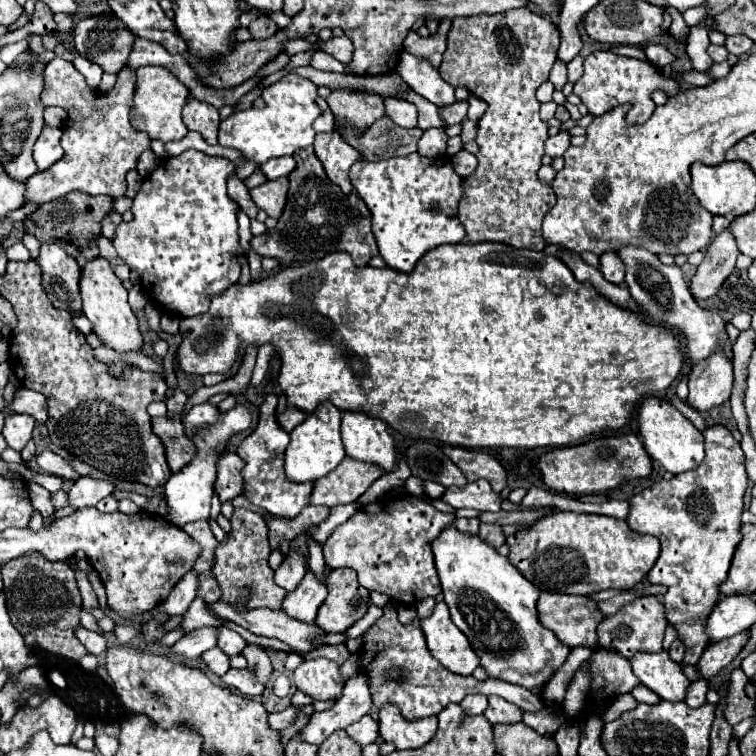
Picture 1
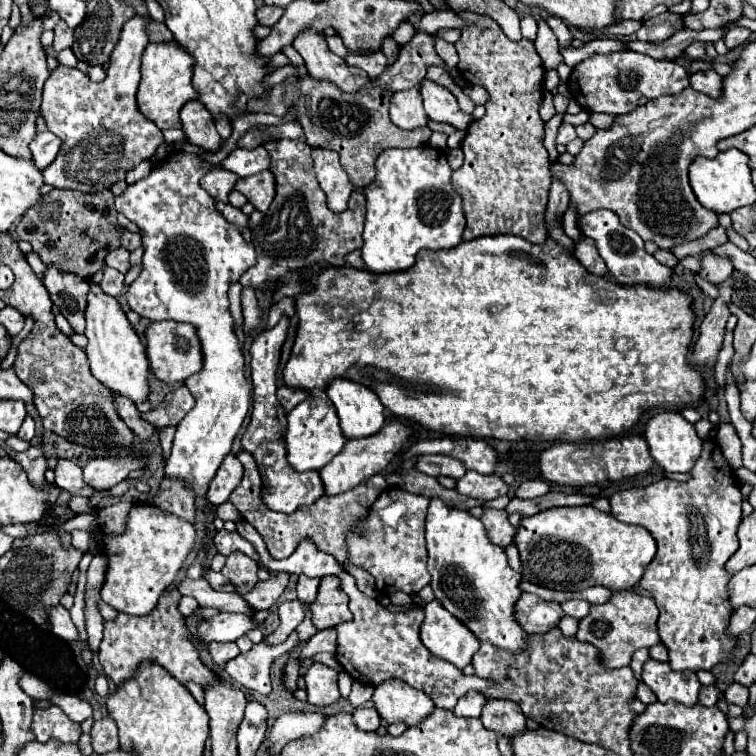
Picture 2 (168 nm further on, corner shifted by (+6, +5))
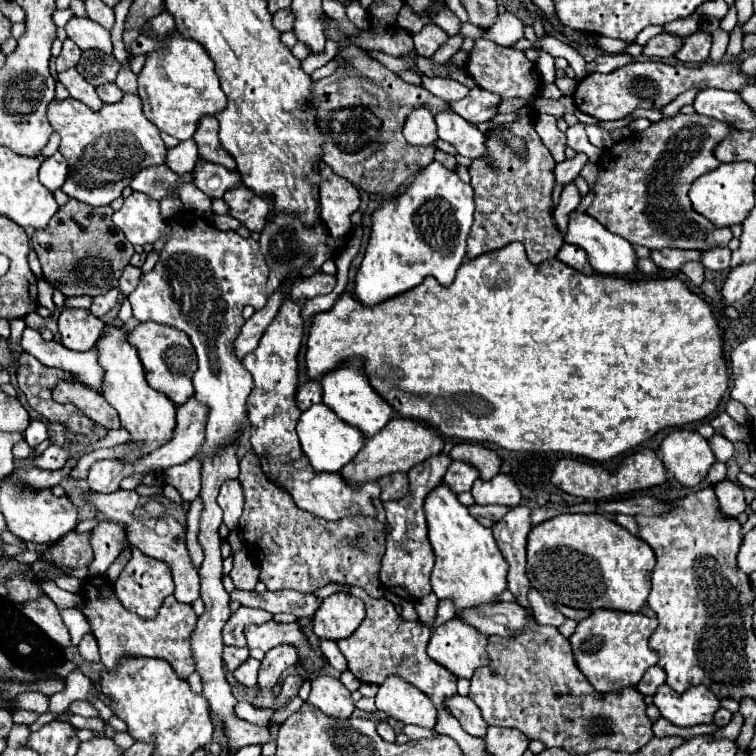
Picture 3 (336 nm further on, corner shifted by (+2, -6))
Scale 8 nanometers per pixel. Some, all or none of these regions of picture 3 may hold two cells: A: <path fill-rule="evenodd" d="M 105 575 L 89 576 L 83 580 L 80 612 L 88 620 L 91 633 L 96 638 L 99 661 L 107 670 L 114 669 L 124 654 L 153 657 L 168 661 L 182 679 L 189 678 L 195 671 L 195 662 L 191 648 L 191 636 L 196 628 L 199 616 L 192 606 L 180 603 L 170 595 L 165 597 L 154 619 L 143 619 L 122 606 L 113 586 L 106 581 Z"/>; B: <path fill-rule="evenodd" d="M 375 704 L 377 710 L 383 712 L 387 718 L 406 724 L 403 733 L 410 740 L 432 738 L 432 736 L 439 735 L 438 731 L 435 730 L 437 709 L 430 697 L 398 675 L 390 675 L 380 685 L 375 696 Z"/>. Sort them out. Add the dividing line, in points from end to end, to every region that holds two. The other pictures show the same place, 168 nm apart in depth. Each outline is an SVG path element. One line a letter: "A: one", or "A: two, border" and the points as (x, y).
A: one
B: two, border (406, 724), (417, 724), (425, 728), (434, 729)

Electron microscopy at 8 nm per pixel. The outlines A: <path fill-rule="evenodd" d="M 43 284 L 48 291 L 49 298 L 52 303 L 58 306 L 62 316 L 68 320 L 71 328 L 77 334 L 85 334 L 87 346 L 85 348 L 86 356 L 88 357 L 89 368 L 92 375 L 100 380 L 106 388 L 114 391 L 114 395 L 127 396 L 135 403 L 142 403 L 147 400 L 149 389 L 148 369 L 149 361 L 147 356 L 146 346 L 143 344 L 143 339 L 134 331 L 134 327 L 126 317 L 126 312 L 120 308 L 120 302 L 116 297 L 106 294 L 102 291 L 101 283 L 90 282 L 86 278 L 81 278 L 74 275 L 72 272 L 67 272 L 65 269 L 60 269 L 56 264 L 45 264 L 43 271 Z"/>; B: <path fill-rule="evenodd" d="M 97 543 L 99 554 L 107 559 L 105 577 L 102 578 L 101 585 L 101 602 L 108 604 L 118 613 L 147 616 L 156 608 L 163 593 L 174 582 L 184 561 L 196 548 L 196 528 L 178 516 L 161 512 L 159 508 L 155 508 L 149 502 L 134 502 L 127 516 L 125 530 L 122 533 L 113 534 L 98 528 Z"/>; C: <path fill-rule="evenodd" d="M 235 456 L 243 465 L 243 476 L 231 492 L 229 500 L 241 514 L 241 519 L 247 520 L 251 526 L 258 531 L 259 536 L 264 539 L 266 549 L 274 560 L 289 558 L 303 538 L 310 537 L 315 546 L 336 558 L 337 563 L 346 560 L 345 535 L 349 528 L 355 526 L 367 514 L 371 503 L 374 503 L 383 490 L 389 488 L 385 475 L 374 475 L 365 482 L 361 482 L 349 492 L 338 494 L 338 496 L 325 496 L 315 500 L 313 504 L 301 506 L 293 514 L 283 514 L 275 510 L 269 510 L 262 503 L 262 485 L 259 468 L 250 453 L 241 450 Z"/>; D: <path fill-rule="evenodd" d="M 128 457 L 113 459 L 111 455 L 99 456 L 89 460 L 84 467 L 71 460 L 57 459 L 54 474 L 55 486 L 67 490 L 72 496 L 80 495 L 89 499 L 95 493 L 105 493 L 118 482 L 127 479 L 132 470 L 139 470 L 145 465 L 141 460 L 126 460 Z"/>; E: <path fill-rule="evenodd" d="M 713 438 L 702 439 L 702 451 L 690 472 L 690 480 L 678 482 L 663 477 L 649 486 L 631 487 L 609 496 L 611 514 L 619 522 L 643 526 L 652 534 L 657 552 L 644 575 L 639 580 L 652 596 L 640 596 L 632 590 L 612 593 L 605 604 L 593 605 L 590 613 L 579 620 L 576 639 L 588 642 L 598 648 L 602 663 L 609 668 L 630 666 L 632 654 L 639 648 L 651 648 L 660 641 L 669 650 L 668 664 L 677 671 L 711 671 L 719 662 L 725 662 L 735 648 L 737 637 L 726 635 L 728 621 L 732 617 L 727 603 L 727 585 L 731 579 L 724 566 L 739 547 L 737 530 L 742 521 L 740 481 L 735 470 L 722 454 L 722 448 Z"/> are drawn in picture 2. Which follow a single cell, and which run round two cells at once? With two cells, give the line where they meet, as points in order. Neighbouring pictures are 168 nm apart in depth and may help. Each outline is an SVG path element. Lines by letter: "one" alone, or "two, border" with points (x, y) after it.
A: two, border (88, 281), (86, 304), (83, 312), (83, 332)
B: one
C: one
D: two, border (83, 467), (82, 479), (95, 492)
E: two, border (650, 597), (653, 599), (658, 610), (656, 627), (661, 640)

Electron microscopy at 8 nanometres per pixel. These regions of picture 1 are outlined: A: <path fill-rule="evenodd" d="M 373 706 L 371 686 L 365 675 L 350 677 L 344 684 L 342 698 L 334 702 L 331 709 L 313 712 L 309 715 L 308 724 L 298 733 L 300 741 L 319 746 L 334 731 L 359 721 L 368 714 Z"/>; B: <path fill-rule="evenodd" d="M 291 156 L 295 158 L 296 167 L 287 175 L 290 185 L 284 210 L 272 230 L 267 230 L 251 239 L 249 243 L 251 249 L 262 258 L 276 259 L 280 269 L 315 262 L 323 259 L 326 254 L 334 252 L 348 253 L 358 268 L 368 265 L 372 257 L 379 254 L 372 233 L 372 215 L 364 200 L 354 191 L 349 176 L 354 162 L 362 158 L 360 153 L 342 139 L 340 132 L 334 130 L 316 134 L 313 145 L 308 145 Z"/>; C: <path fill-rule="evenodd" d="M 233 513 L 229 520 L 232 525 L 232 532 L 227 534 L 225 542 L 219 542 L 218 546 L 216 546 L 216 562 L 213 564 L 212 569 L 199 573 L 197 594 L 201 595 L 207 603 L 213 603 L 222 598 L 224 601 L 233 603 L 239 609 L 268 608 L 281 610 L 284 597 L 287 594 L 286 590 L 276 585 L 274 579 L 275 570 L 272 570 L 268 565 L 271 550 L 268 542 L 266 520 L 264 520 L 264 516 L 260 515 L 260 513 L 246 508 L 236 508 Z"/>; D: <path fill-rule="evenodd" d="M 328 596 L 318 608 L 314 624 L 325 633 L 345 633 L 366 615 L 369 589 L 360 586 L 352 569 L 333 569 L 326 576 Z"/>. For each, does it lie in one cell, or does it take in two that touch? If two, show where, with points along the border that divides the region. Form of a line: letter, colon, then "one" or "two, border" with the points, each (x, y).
A: one
B: two, border (313, 145), (314, 154), (321, 162), (325, 174), (345, 194), (353, 191)
C: two, border (211, 570), (220, 589), (221, 597)
D: one

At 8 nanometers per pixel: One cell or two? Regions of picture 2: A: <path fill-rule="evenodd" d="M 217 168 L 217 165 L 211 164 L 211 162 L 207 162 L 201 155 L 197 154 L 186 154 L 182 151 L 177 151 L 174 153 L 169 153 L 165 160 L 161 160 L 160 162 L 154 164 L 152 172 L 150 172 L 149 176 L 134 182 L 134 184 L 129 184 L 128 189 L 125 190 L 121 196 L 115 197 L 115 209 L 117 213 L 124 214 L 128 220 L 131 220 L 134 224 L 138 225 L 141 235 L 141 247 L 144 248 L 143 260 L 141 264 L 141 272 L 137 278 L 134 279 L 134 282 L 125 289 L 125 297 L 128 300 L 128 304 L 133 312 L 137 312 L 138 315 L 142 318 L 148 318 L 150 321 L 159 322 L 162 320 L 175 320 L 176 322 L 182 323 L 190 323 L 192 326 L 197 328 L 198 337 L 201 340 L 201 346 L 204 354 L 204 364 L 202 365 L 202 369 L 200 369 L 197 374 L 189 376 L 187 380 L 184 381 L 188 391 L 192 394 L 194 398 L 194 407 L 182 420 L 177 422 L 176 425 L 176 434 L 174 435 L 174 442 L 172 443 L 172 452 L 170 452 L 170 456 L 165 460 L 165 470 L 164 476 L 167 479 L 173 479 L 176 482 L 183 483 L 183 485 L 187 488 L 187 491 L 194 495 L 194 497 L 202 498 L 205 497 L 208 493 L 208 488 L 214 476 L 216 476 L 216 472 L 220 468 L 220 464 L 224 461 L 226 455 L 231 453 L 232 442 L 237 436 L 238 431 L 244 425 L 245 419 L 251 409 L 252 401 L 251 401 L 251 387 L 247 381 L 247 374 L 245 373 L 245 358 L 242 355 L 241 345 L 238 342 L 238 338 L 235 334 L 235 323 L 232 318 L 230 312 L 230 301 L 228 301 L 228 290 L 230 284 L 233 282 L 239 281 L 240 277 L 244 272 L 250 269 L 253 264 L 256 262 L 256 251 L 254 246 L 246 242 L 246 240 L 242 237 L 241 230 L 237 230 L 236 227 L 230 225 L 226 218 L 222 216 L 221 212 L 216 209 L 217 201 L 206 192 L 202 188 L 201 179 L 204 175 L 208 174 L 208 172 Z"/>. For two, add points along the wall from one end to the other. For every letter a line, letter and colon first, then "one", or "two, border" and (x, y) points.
A: one

